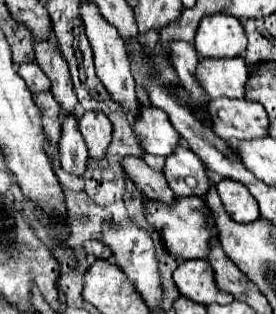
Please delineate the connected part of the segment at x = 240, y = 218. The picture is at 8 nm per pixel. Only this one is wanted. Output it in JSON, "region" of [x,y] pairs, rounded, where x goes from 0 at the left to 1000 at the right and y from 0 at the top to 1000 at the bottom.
{"region":[[[801,573],[779,599],[801,624],[822,682],[851,707],[902,713],[938,694],[938,662],[924,650],[924,631],[873,586],[859,586],[851,573]]]}

